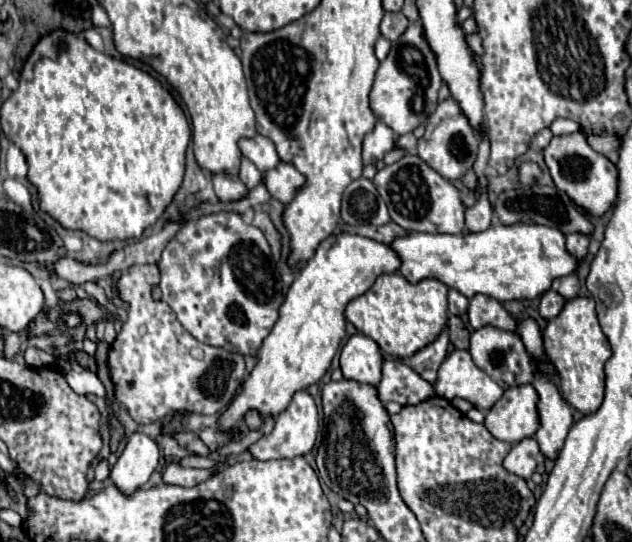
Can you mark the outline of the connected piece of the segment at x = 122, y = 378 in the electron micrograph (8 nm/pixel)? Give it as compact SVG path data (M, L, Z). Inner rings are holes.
M144 264L144 266L132 266L132 268L128 270L128 274L124 274L124 276L118 280L118 284L116 284L116 288L118 288L122 300L128 304L128 320L124 322L124 326L122 326L122 330L118 332L116 340L112 342L110 354L108 354L108 368L110 368L112 382L114 382L116 400L128 410L128 414L130 414L138 424L152 424L154 420L164 418L164 416L168 414L168 410L172 410L172 412L194 412L194 414L216 414L220 408L228 406L228 402L234 398L234 394L236 394L236 390L238 390L238 386L240 386L240 382L242 382L242 378L244 378L244 372L246 372L246 370L244 370L244 358L240 358L240 354L226 352L224 348L208 346L208 344L196 340L194 336L190 336L190 332L188 332L186 328L182 328L182 324L178 322L178 318L176 318L176 314L170 310L170 306L168 306L166 302L156 302L156 300L152 298L152 292L150 292L150 290L152 290L152 286L158 284L158 282L160 282L158 266L148 266L148 264Z

